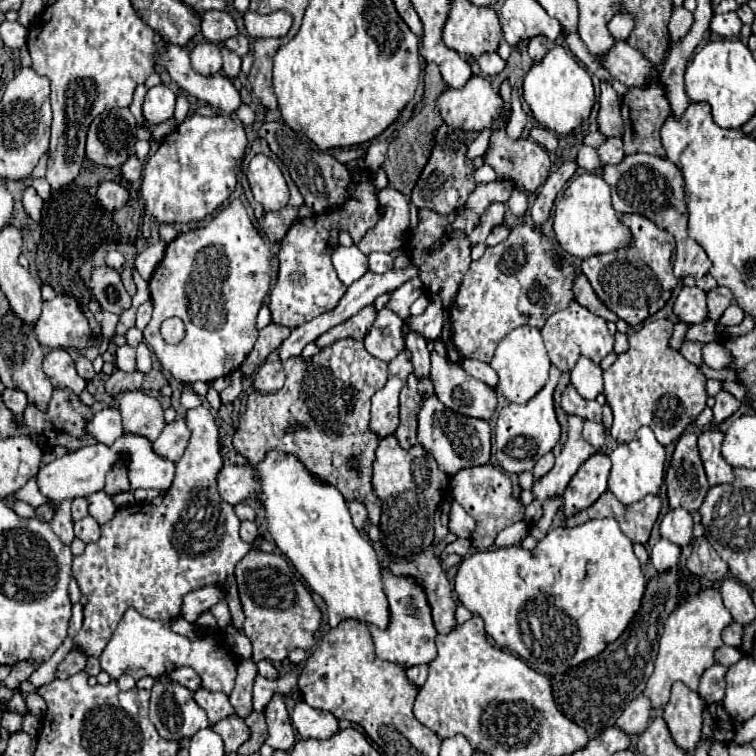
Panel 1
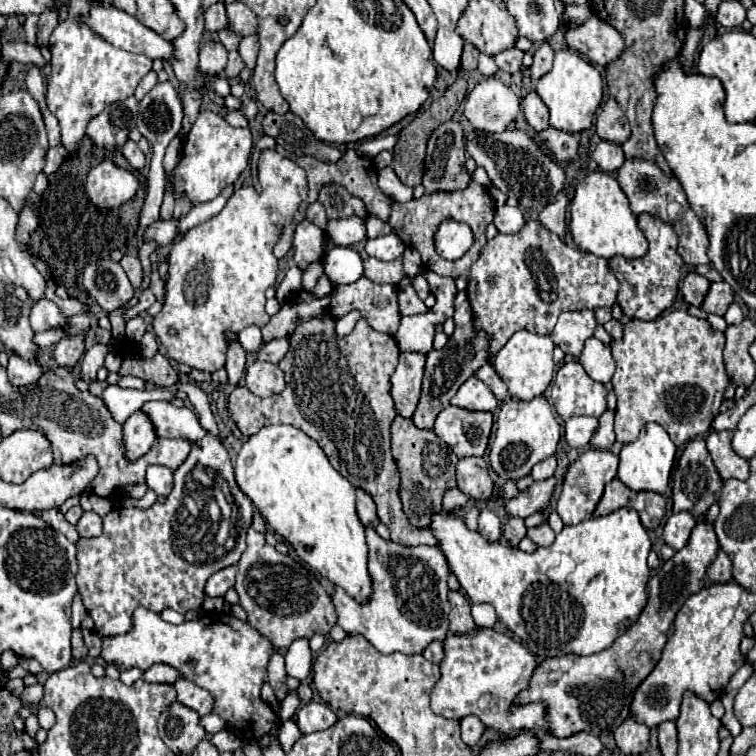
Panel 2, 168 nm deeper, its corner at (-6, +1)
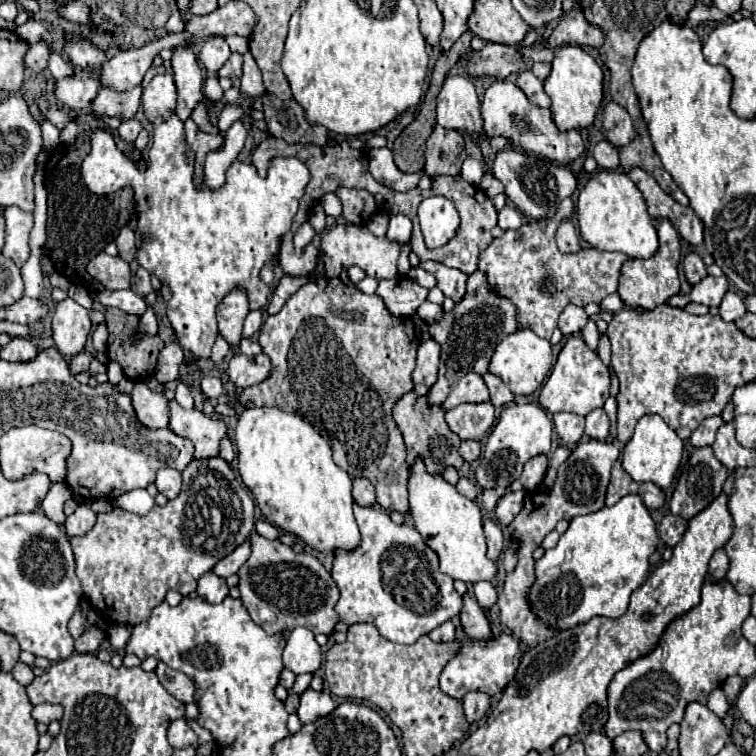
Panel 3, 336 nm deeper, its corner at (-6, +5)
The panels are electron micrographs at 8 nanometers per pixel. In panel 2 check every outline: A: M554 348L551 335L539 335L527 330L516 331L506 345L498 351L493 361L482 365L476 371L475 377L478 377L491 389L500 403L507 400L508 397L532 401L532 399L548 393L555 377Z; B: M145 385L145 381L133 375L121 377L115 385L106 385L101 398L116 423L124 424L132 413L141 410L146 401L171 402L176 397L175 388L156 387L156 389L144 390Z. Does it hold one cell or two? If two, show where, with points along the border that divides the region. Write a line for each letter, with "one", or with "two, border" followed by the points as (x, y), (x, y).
A: two, border (491, 362), (493, 369), (507, 387), (509, 396)
B: two, border (117, 383), (122, 388), (143, 390)

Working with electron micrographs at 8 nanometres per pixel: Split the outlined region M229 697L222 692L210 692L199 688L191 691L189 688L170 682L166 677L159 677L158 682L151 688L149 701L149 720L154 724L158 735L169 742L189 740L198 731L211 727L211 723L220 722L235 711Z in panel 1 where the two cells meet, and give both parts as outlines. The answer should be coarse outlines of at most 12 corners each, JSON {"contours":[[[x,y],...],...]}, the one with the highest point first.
{"contours":[[[164,676],[149,720],[169,742],[211,727],[193,691]],[[200,687],[193,691],[196,704],[210,723],[235,714],[229,697]]]}

